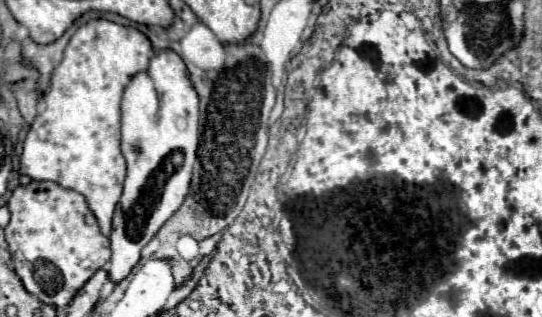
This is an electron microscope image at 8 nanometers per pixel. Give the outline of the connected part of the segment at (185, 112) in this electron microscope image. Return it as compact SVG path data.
M160 51L150 59L150 67L130 81L122 99L122 155L128 165L124 191L114 213L112 225L112 259L108 263L108 277L120 283L140 261L140 251L158 233L166 219L182 205L192 179L192 165L198 149L198 95L188 79L184 61L172 51Z

